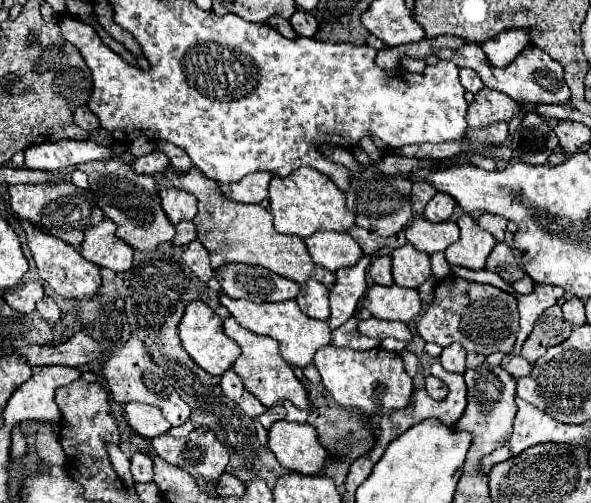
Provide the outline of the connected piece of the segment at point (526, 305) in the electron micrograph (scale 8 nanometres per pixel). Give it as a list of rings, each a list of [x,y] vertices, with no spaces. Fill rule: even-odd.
[[[535,284],[535,290],[531,294],[515,294],[515,298],[519,302],[519,312],[521,312],[521,328],[517,332],[517,342],[515,342],[513,354],[521,352],[523,342],[531,334],[533,324],[543,314],[543,310],[553,306],[557,302],[557,298],[561,298],[563,294],[565,292],[559,286],[545,286],[545,284]]]

